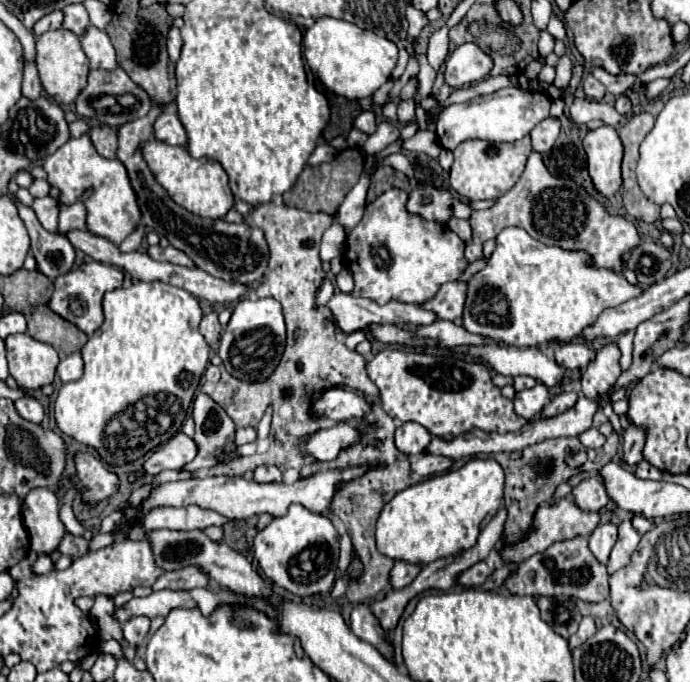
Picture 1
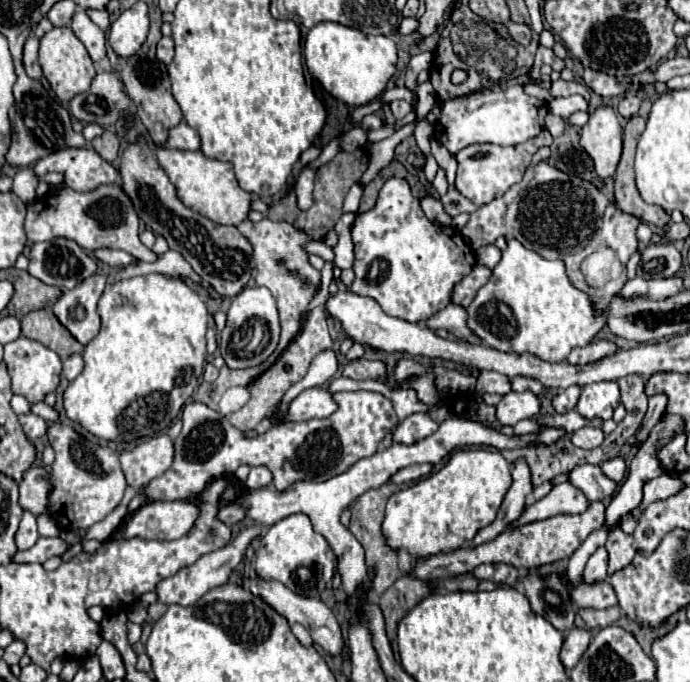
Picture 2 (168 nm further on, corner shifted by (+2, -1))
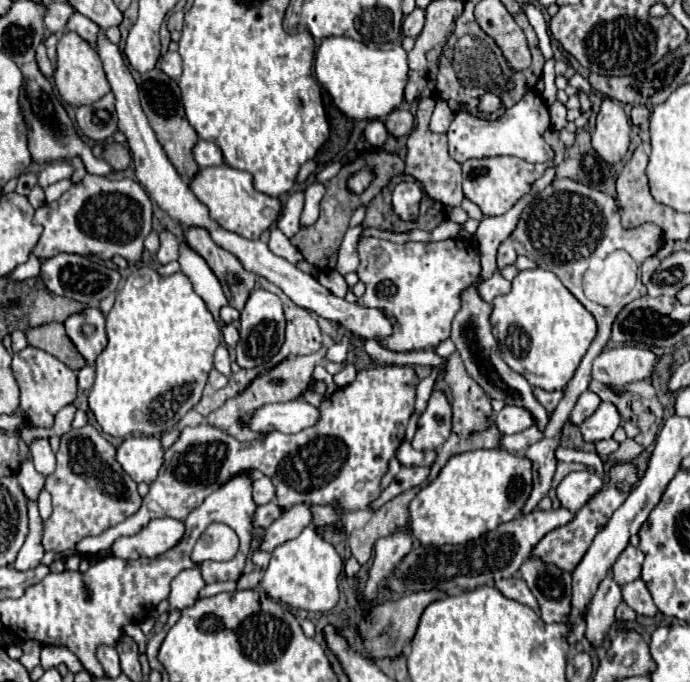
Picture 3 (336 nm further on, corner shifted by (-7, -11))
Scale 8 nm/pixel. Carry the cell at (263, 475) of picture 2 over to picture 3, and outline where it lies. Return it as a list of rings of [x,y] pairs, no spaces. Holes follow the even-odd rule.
[[[263,476],[261,480],[253,482],[253,500],[259,506],[275,500],[275,486],[273,486],[273,482],[267,476]]]

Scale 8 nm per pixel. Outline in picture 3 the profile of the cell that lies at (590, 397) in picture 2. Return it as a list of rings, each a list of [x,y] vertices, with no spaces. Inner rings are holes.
[[[601,402],[599,408],[595,410],[593,416],[589,416],[581,426],[581,434],[585,442],[599,442],[599,440],[607,440],[613,436],[613,432],[617,430],[621,422],[621,416],[617,412],[617,408],[611,402]]]

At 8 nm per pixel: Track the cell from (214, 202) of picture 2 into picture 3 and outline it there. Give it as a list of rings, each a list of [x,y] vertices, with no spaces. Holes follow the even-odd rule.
[[[227,164],[215,166],[215,168],[201,168],[199,174],[191,182],[191,190],[195,196],[209,208],[209,214],[219,226],[225,230],[237,232],[249,240],[259,240],[265,230],[271,228],[273,222],[277,222],[281,214],[281,200],[267,196],[253,186],[253,176],[249,172],[231,168]]]

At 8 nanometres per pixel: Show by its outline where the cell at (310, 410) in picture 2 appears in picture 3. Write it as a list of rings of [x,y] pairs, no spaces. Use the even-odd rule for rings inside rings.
[[[297,398],[291,402],[265,404],[263,408],[257,408],[251,414],[247,426],[259,434],[269,434],[273,430],[291,434],[313,426],[317,420],[319,420],[319,410],[309,402]]]

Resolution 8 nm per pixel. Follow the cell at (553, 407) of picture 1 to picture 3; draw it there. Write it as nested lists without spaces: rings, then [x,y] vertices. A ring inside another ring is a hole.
[[[591,390],[583,392],[583,394],[579,396],[573,412],[571,412],[571,422],[579,426],[583,420],[587,420],[587,418],[597,410],[599,404],[601,404],[601,398],[599,398],[595,392],[591,392]]]

